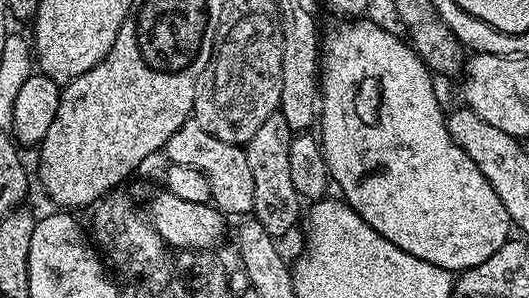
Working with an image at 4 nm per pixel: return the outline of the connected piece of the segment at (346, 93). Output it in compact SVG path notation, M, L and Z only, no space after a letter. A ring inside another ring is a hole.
M343 20L340 26L335 26L331 31L324 33L321 38L321 69L319 72L319 117L317 119L317 137L323 145L323 155L327 165L327 173L330 181L339 185L338 193L342 201L373 228L389 244L397 244L401 252L409 252L409 256L417 256L417 260L425 260L429 264L437 264L437 268L450 270L452 272L462 272L473 268L477 264L485 264L497 248L504 246L512 237L513 227L509 212L505 212L505 204L501 204L501 196L493 192L493 184L485 180L485 176L469 160L469 156L458 144L451 139L451 133L447 131L447 114L443 106L439 103L439 98L435 95L435 82L432 71L427 69L419 58L419 53L411 47L402 37L390 34L383 26L378 26L375 22L359 22L363 20Z

